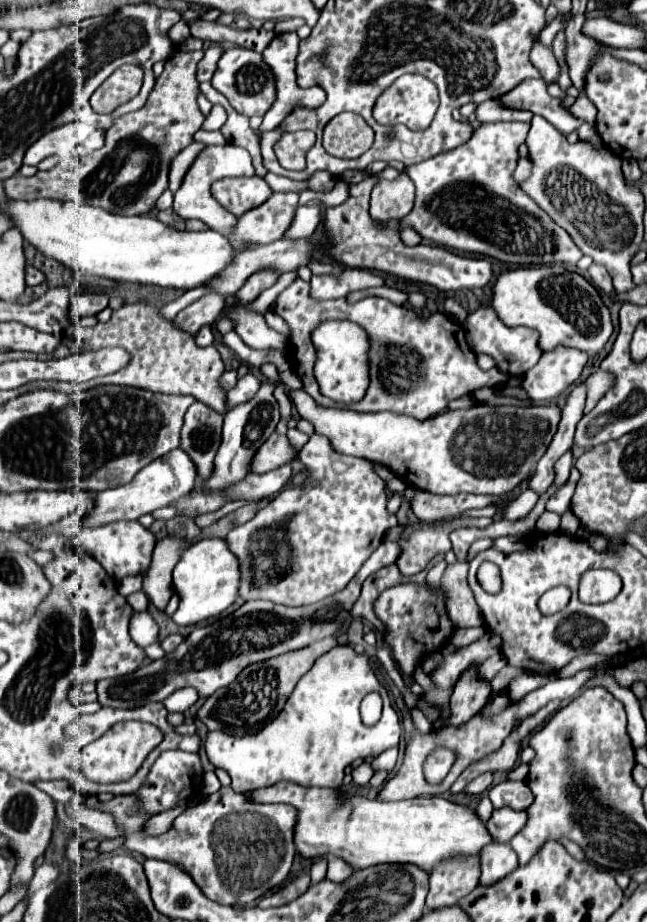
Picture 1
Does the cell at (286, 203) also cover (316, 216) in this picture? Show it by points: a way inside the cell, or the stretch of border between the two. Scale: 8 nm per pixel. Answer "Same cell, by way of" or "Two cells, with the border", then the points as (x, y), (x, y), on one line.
Two cells, with the border (281, 240), (288, 227), (291, 227), (296, 209), (301, 203)

